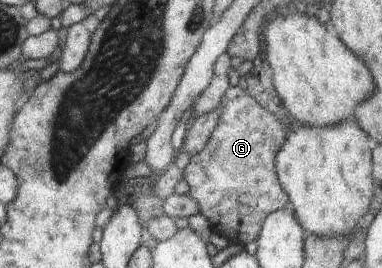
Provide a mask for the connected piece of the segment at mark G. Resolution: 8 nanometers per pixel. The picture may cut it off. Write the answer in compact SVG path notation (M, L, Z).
M243 86L229 87L224 94L223 100L221 101L221 109L220 109L220 121L218 121L218 125L216 125L216 129L212 131L212 135L206 144L206 147L200 151L200 153L196 153L196 155L191 155L190 161L188 165L186 165L183 171L183 179L188 184L188 195L196 200L198 203L199 213L204 215L205 219L208 221L210 229L214 235L214 237L222 242L229 242L234 244L242 244L248 245L248 243L252 243L252 241L256 241L258 239L262 223L264 218L270 213L274 213L274 211L278 211L278 209L284 209L290 205L289 197L286 195L284 189L280 185L280 181L278 179L276 170L275 170L275 159L276 153L282 149L282 145L286 143L286 137L288 137L288 133L284 131L284 123L282 123L279 118L273 114L271 111L268 111L260 105L252 97L252 95L248 95L248 91Z

